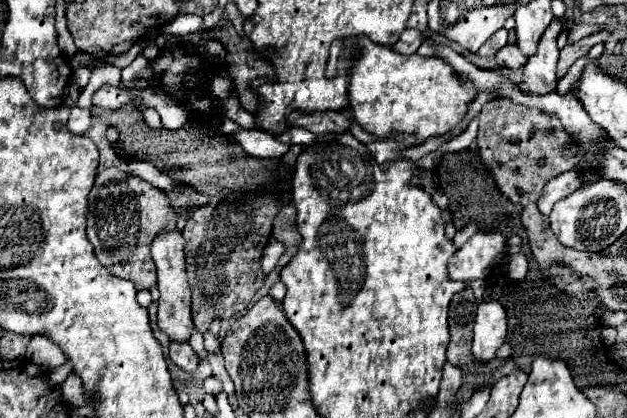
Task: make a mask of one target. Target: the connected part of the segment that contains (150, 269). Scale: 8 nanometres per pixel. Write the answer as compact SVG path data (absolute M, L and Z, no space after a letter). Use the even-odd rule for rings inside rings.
M105 171L95 177L89 193L87 209L87 237L95 247L97 259L117 277L131 279L141 289L151 289L157 283L155 263L149 245L159 231L175 229L177 215L171 209L167 195L141 177L125 175L121 171ZM115 179L121 179L115 183Z

